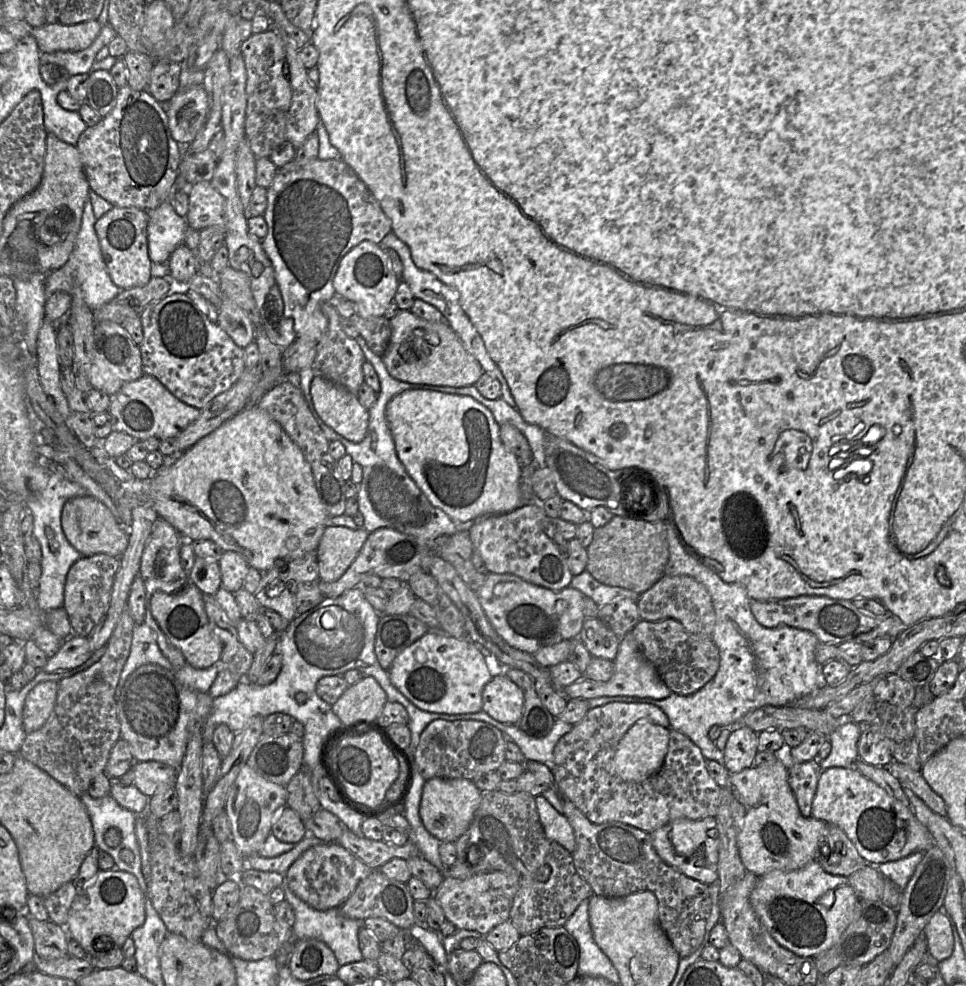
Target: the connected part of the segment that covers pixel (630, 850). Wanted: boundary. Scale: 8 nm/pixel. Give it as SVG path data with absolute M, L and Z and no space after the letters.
M526 760L521 763L526 771L542 775L542 779L549 784L548 789L554 790L563 805L563 815L570 823L575 836L576 847L572 853L574 867L577 873L591 886L593 894L603 897L624 897L641 891L652 892L658 901L658 920L680 958L693 954L704 939L707 920L709 918L712 901L709 886L692 879L665 863L657 854L652 843L651 835L634 826L618 821L592 823L558 788L552 771L543 763Z

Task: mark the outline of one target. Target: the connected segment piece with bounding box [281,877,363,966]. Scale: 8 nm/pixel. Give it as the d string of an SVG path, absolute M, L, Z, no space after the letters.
M284 877L281 887L285 893L285 900L291 905L295 915L295 921L291 927L292 941L317 939L324 942L333 951L340 966L352 962L358 962L363 959L358 940L358 931L363 925L363 921L344 917L340 913L338 907L333 907L324 911L311 908L293 894Z

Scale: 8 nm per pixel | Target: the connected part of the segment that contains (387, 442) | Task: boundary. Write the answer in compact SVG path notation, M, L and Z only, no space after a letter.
M360 335L355 340L360 346L366 361L373 365L380 382L377 399L368 409L368 432L370 432L370 436L360 446L353 446L346 442L350 453L353 450L355 463L358 463L363 469L363 478L359 484L357 495L359 512L364 517L363 528L369 534L379 528L392 528L415 537L429 549L435 549L444 545L448 538L458 531L458 526L444 511L430 503L406 472L397 457L394 440L385 416L386 405L394 396L405 390L428 390L428 387L394 379L388 373L382 357L372 352Z

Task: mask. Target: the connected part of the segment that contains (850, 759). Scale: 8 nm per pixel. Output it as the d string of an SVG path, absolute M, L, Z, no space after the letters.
M847 722L837 727L829 736L827 736L831 751L829 755L819 761L822 770L829 767L846 767L853 768L854 762L859 759L857 751L857 742L861 734L861 727L855 722Z

